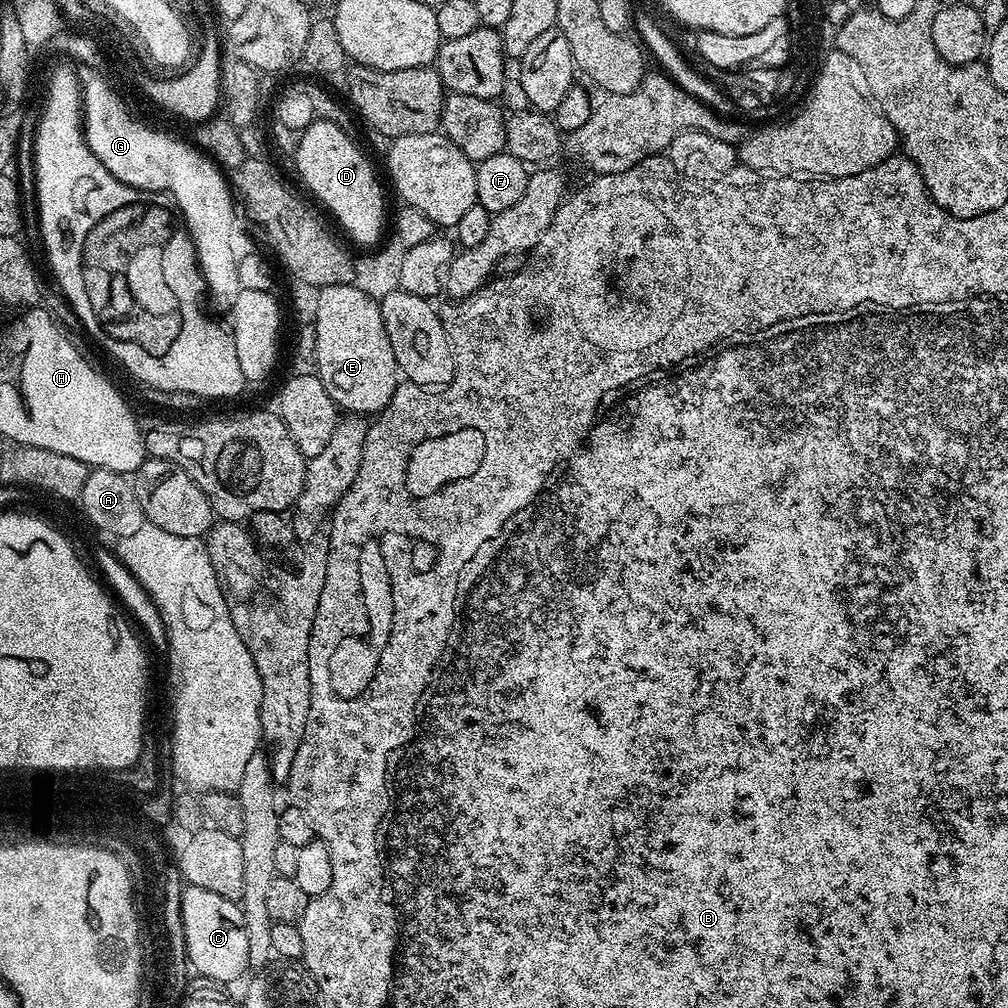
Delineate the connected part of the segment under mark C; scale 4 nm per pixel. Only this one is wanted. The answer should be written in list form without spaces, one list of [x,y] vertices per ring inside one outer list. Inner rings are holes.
[[[188,886],[180,893],[181,925],[184,927],[184,942],[187,948],[187,963],[199,975],[229,982],[243,974],[249,967],[250,942],[246,942],[244,909],[235,900],[222,898],[202,886]]]

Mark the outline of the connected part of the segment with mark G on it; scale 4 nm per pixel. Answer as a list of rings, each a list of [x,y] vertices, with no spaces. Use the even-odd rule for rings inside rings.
[[[84,72],[80,81],[85,142],[114,178],[144,192],[159,192],[171,197],[188,225],[210,304],[212,300],[214,307],[229,310],[241,289],[239,267],[242,258],[254,251],[254,244],[240,221],[241,213],[233,189],[230,184],[228,189],[224,181],[225,173],[191,143],[183,144],[148,124],[139,124],[128,113],[126,104],[116,104],[116,100],[112,100],[112,92],[104,88],[104,80],[96,76],[97,72]]]

